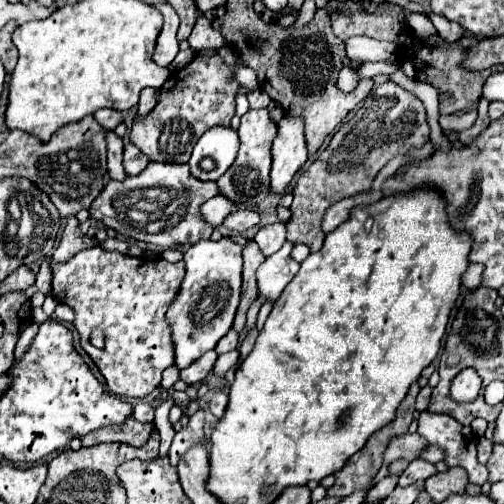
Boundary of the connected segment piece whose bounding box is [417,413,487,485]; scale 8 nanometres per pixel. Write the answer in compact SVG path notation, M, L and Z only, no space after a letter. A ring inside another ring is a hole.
M421 413L417 433L425 437L431 445L437 445L445 453L445 465L459 465L469 473L471 483L483 485L487 481L487 467L477 461L477 449L467 445L467 437L463 435L463 425L457 423L447 413Z

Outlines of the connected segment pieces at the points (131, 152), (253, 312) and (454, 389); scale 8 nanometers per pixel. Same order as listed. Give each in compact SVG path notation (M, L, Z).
M133 143L125 145L125 159L123 159L123 165L125 165L127 175L137 175L137 173L141 173L141 171L147 167L147 163L149 163L149 159L147 159Z
M257 297L257 299L255 299L255 303L249 307L249 311L247 311L245 332L249 332L253 327L255 327L257 311L259 311L259 307L261 307L261 305L263 305L263 301L261 301L261 297Z
M463 369L451 383L449 397L457 403L471 403L477 399L481 391L481 377L477 375L475 369Z

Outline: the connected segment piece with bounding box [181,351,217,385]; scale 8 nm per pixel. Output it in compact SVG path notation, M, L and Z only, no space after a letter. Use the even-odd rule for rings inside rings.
M207 351L207 353L203 353L191 367L187 367L187 369L181 371L181 379L187 381L189 385L207 379L207 375L211 373L215 361L217 361L217 353L215 353L215 351Z

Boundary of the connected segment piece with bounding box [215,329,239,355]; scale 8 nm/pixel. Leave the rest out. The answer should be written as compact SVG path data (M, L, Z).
M231 329L219 343L217 343L217 347L215 347L215 351L221 355L221 353L229 353L229 351L233 351L233 349L237 349L237 343L239 343L239 335Z

